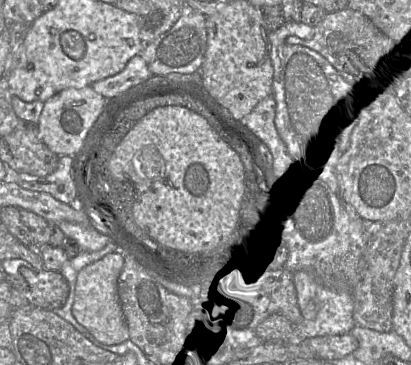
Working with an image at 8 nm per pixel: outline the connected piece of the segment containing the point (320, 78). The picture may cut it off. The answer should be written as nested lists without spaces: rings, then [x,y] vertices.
[[[286,21],[280,28],[269,33],[270,41],[270,58],[272,66],[274,69],[273,84],[272,84],[272,94],[276,101],[276,117],[275,117],[275,126],[277,132],[286,145],[292,159],[308,169],[311,173],[317,176],[320,181],[330,190],[336,191],[336,181],[334,179],[334,166],[337,161],[336,155],[336,145],[338,144],[338,138],[340,137],[341,129],[341,117],[340,117],[340,104],[342,102],[343,96],[348,92],[354,92],[356,95],[367,95],[370,93],[360,93],[348,84],[340,73],[318,52],[308,48],[304,45],[304,41],[309,41],[314,34],[314,27],[307,24],[299,22]]]

